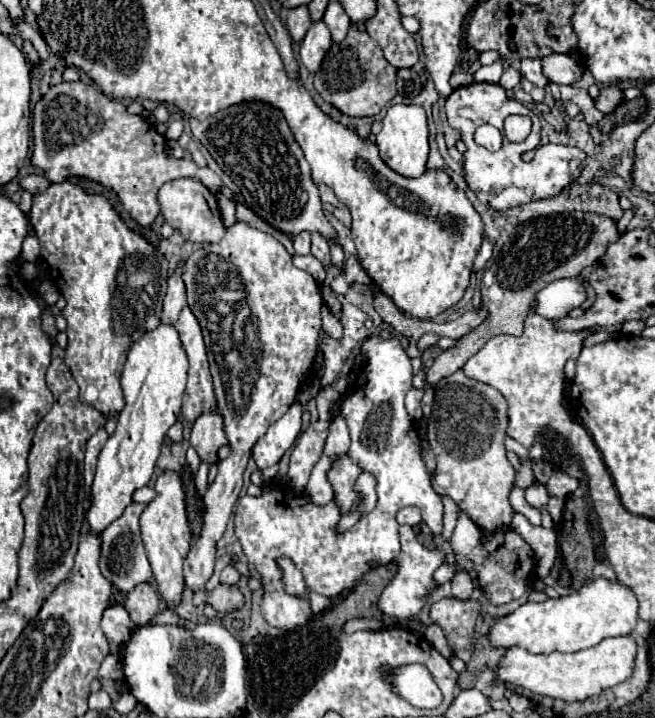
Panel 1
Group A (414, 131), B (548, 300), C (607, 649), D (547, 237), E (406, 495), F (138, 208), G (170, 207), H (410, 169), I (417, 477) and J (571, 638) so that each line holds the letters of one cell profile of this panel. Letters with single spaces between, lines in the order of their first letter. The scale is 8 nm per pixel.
A H
B
C
D
E I
F
G
J

